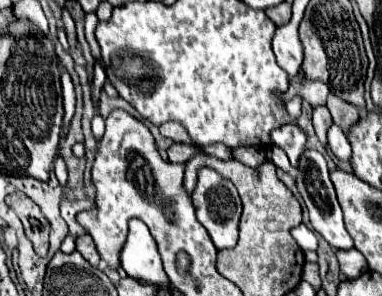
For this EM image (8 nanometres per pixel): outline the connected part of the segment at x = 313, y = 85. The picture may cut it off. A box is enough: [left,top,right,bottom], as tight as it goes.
[283,78,331,108]

